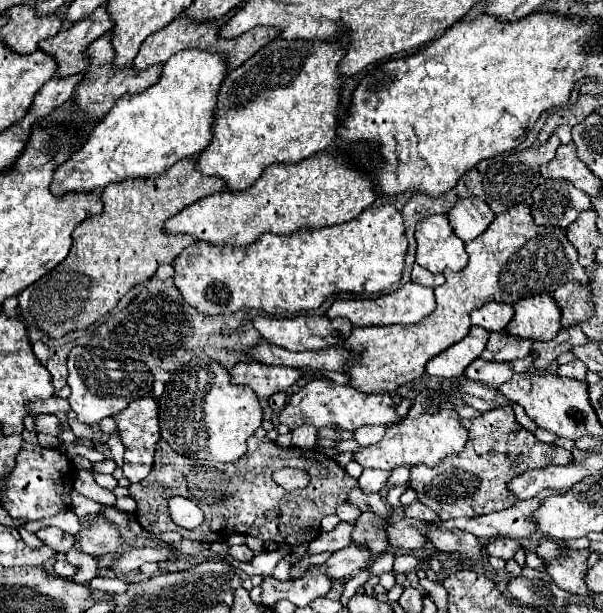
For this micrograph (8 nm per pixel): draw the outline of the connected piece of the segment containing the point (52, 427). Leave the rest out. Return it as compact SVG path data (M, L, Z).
M40 414L36 418L36 428L38 428L38 432L52 434L52 436L58 436L62 432L62 424L58 422L58 418L54 414Z

